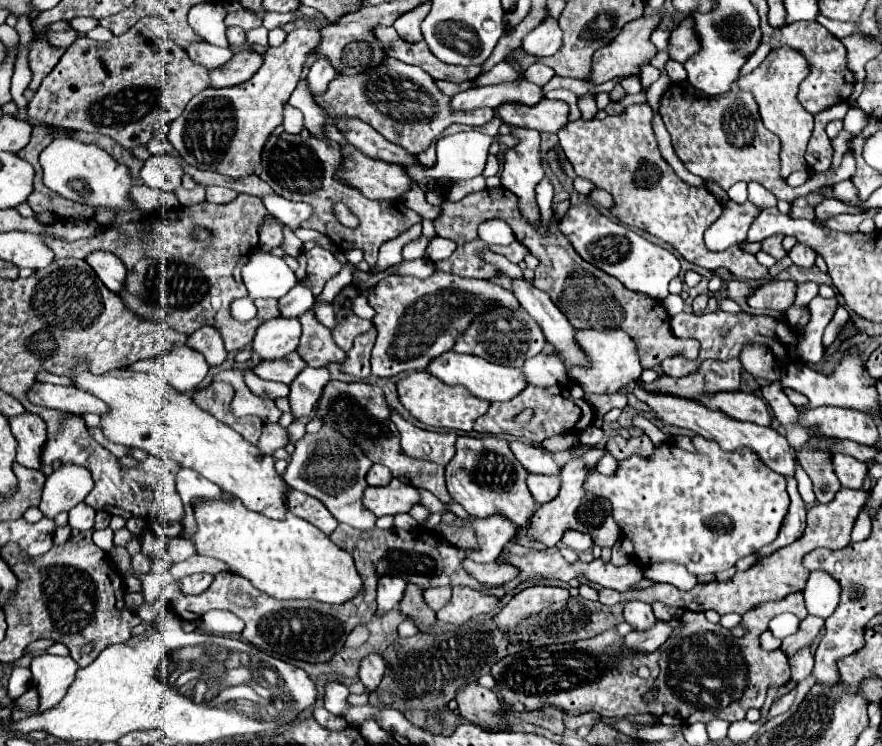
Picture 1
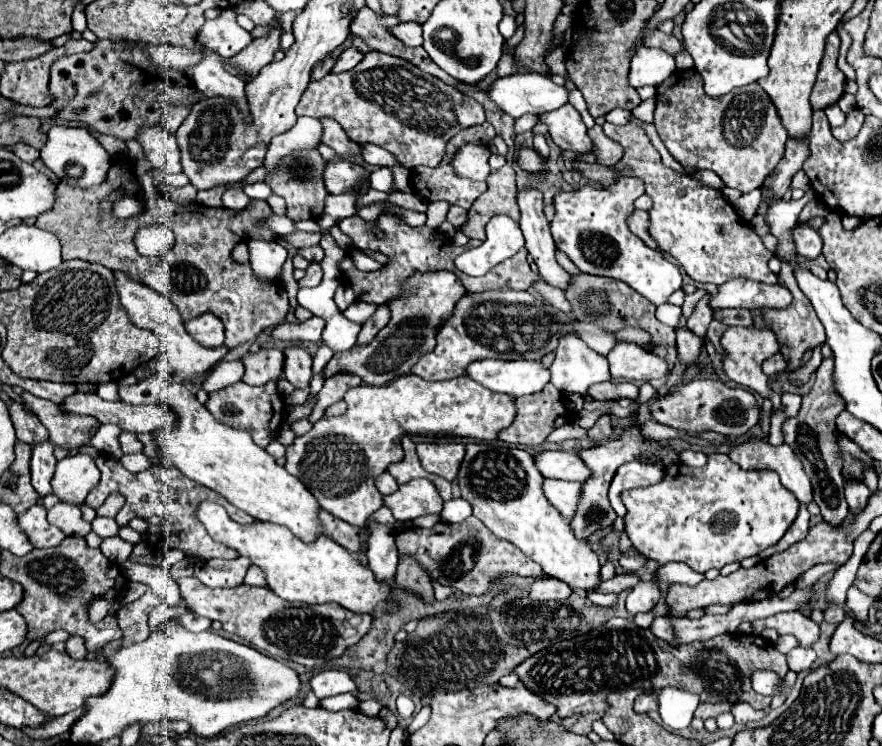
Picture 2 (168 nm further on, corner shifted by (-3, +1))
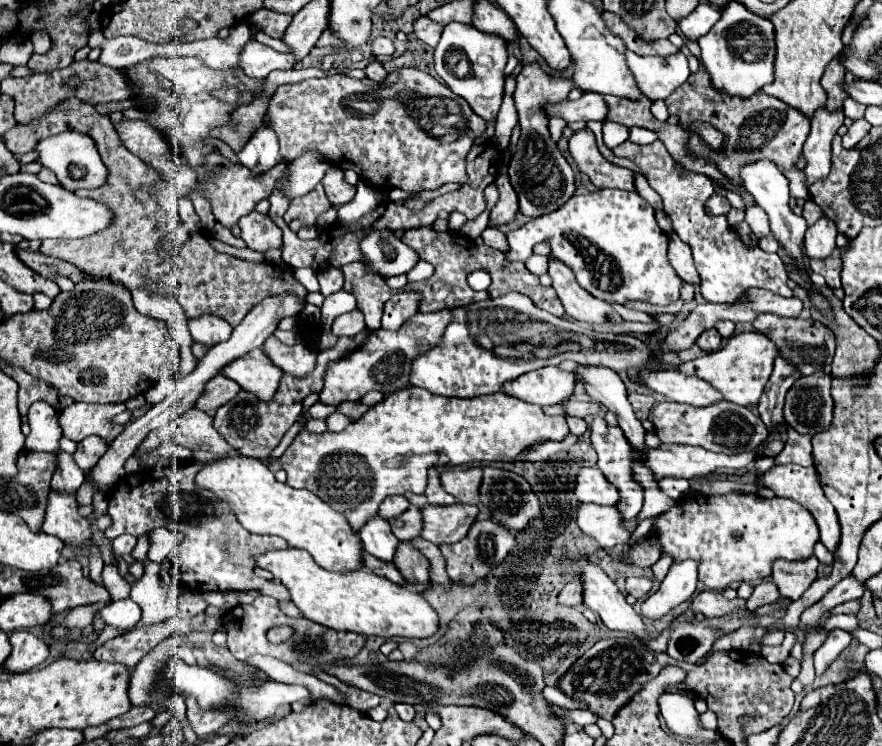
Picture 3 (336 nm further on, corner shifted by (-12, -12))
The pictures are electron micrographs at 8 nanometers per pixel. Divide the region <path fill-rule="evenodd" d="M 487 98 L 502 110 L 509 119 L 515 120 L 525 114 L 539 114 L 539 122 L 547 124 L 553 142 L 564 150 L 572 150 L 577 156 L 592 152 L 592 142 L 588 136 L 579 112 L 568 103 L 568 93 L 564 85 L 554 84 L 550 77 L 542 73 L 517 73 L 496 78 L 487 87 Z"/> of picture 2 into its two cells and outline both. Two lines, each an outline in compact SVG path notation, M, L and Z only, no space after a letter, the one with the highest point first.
M517 73L496 78L487 87L487 98L502 110L509 119L515 120L525 114L544 114L568 104L568 93L564 85L554 84L542 73Z
M571 104L541 114L538 119L547 124L549 136L563 151L572 150L577 156L592 152L587 126Z

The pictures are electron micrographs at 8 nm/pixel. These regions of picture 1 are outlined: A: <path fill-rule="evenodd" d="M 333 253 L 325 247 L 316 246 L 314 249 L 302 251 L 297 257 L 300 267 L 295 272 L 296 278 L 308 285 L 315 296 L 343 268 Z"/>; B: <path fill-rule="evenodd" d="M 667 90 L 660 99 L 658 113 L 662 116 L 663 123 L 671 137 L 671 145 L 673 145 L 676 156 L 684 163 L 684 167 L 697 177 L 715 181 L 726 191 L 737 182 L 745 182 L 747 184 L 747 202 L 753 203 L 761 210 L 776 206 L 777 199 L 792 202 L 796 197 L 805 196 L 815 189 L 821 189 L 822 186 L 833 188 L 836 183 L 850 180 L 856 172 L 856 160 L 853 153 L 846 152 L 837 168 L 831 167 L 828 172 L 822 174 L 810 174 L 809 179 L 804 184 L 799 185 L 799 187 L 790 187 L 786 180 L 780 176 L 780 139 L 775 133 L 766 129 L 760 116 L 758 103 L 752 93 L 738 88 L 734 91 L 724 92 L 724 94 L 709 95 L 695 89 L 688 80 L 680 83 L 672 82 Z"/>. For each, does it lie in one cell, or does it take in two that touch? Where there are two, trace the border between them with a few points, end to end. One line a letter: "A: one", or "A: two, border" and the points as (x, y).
A: one
B: two, border (746, 183), (751, 181), (759, 182), (777, 198)

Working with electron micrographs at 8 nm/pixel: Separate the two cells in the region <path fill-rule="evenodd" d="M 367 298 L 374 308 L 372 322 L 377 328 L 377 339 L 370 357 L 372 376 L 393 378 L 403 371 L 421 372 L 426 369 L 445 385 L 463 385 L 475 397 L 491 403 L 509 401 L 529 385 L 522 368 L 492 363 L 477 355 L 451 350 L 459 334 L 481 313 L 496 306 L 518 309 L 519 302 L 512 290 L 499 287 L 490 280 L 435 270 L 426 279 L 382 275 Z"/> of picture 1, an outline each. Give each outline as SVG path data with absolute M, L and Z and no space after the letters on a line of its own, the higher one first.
M436 270L426 279L407 275L382 275L367 298L370 306L374 308L372 322L377 328L377 339L370 357L371 375L376 378L393 378L403 371L421 372L427 369L432 360L446 351L451 351L456 338L469 327L473 318L496 306L506 306L509 309L518 309L519 306L512 290L499 287L490 280L460 277L454 273Z
M452 350L432 360L426 370L445 385L463 385L475 397L483 398L491 403L509 401L520 395L529 385L522 368L492 363L477 355L455 353Z

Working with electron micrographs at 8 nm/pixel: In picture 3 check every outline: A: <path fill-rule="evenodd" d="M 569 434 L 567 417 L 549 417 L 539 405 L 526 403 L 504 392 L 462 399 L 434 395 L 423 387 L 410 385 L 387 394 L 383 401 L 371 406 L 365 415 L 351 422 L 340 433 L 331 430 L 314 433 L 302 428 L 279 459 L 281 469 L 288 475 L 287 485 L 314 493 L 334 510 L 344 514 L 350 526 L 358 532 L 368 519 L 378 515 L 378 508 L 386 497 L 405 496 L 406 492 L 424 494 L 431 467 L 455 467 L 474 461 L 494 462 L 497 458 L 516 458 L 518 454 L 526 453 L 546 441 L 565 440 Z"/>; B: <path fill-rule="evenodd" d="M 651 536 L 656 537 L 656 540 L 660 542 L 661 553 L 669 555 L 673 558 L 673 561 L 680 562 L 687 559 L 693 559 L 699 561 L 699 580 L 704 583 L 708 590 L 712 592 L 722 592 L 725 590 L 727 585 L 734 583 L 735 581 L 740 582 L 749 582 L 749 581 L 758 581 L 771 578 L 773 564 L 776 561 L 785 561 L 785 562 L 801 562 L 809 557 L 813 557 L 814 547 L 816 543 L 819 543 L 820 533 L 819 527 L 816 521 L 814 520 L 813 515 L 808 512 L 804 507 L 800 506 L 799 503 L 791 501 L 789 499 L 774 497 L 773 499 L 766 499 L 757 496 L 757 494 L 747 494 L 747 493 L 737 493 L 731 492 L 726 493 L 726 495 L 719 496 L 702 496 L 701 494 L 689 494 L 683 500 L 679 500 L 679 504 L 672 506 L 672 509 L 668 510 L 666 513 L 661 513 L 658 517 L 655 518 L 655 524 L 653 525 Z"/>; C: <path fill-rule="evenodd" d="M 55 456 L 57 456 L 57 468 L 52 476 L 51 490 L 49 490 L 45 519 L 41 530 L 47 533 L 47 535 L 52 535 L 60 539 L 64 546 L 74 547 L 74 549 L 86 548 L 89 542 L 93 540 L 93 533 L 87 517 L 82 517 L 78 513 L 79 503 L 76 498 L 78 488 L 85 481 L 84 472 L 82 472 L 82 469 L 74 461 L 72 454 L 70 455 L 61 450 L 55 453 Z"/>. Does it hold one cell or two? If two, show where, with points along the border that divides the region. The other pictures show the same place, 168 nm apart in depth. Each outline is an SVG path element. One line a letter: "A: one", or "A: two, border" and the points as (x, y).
A: one
B: one
C: two, border (51, 490), (65, 490), (75, 497)

